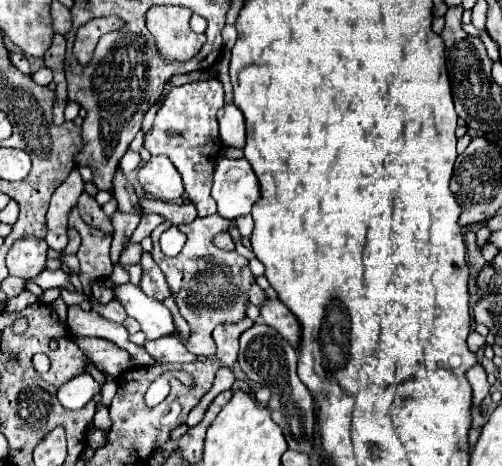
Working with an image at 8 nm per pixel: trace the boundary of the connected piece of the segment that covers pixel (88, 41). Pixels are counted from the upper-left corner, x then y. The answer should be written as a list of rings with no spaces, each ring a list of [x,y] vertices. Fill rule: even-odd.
[[[104,16],[104,18],[94,18],[90,22],[86,22],[78,32],[76,32],[76,42],[74,42],[74,50],[76,56],[82,58],[84,64],[88,64],[88,60],[92,58],[92,50],[98,42],[98,38],[106,32],[112,32],[120,28],[120,20],[116,16]]]

